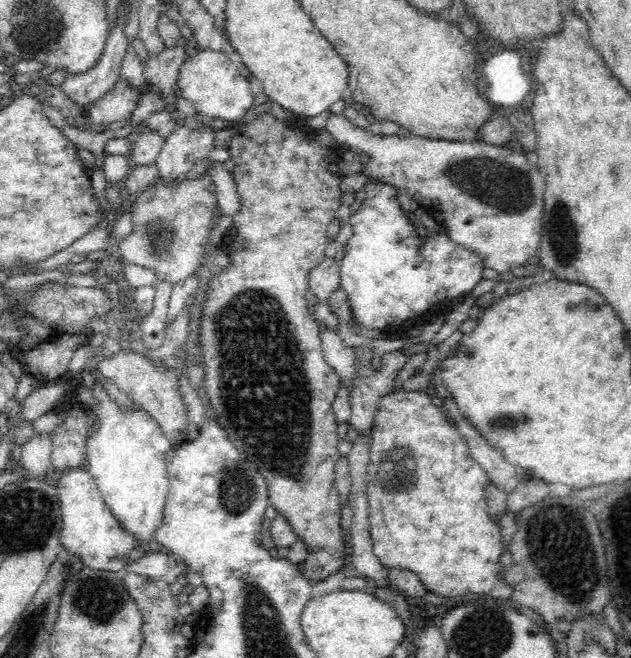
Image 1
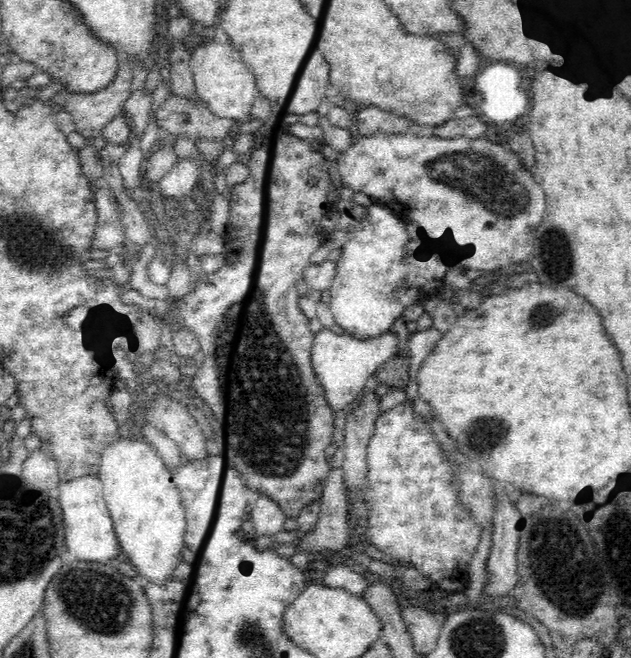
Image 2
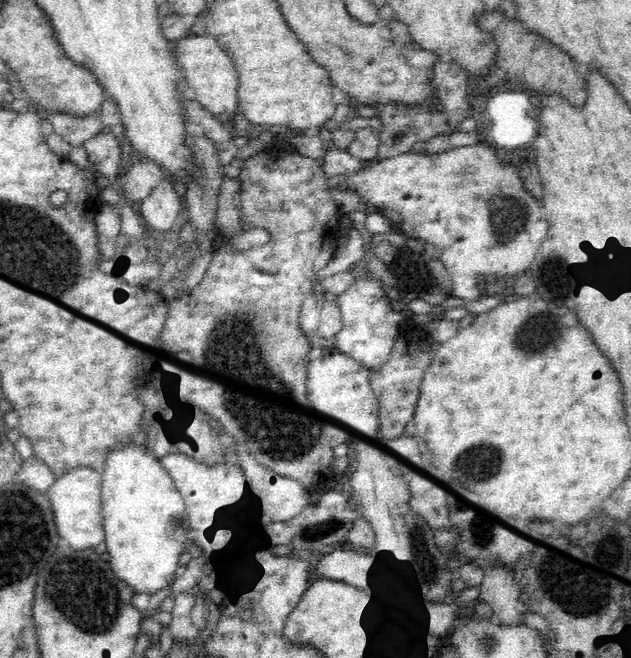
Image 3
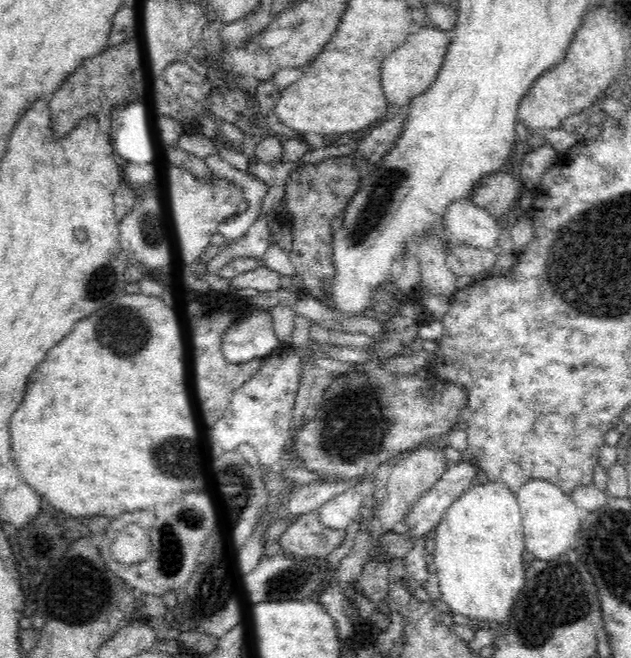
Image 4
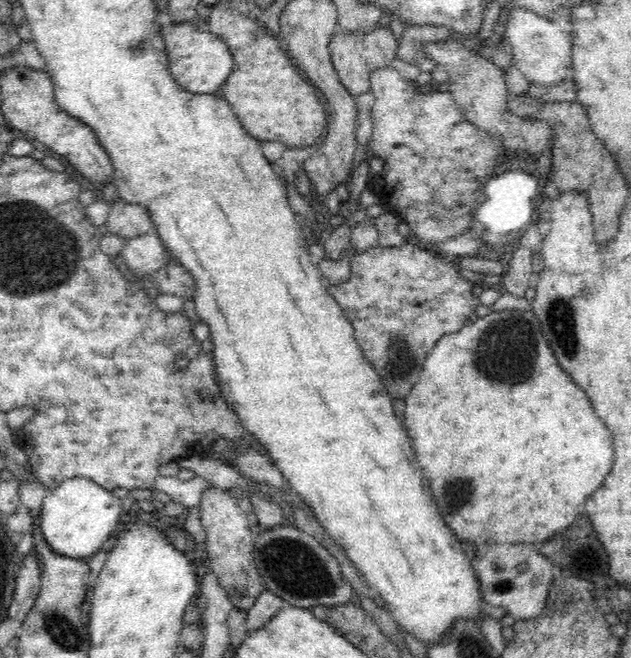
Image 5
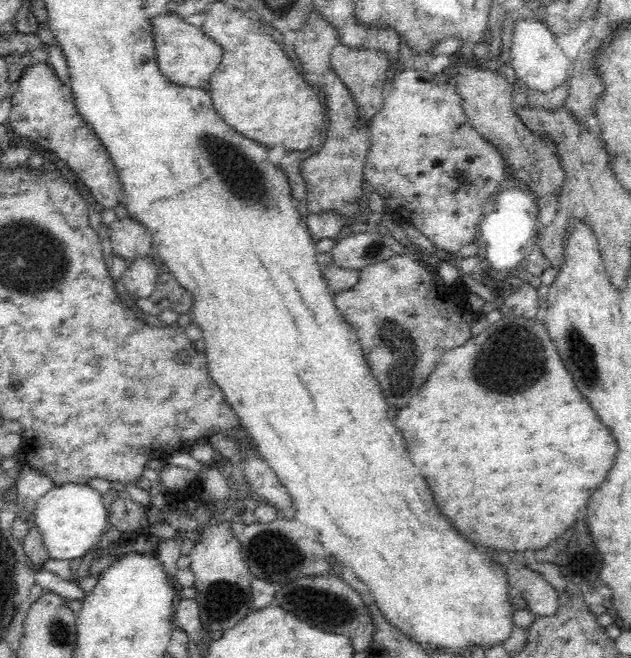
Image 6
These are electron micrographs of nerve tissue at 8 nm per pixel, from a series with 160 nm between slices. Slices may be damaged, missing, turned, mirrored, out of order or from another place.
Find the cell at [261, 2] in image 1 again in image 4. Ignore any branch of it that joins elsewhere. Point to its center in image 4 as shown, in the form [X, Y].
[339, 95]

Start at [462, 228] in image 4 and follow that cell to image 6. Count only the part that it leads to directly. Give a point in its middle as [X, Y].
[140, 277]

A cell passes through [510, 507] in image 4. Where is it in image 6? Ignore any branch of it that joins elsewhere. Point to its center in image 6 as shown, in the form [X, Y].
[125, 628]

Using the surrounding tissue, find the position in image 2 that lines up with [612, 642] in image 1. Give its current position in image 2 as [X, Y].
[609, 641]

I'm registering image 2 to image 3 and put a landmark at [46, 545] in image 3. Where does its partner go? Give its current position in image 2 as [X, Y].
[48, 552]

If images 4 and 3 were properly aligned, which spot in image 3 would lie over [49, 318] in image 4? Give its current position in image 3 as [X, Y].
[603, 324]

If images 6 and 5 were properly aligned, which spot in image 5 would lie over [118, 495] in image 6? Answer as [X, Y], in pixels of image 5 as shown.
[120, 494]

